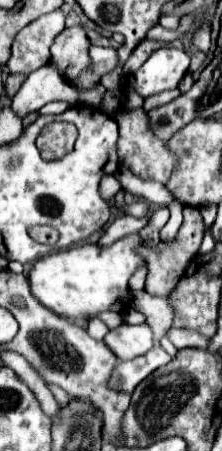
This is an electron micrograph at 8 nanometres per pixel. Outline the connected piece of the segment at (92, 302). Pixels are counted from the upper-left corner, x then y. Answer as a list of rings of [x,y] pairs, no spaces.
[[[131,234],[107,248],[101,248],[97,244],[85,244],[47,254],[35,262],[27,276],[31,294],[45,308],[57,312],[63,318],[77,320],[85,316],[95,316],[103,310],[121,312],[127,306],[127,282],[137,270],[137,266],[143,264],[143,258],[135,254],[135,246],[139,244],[141,240],[137,238],[137,234]]]

